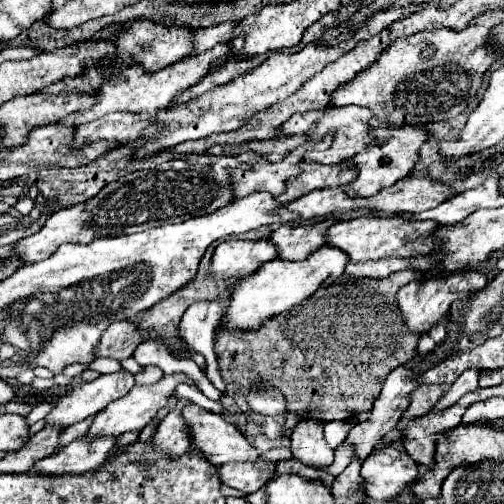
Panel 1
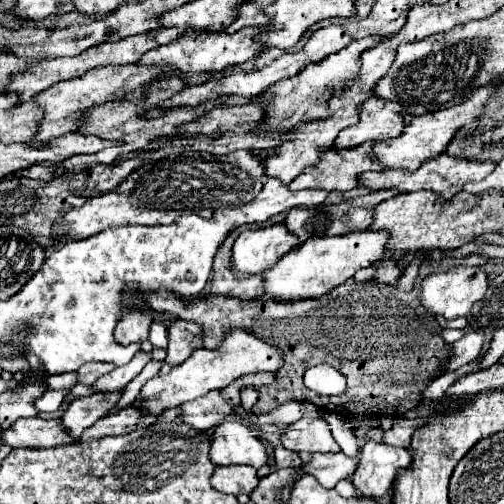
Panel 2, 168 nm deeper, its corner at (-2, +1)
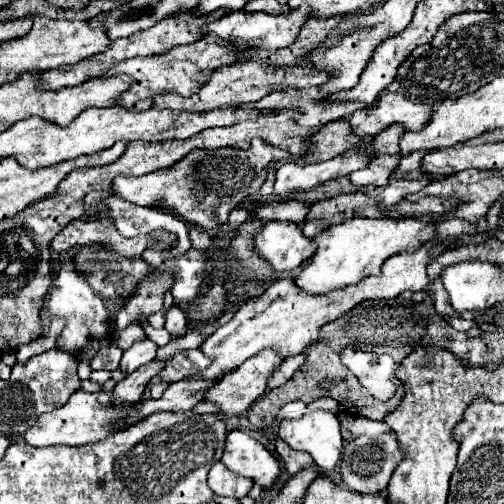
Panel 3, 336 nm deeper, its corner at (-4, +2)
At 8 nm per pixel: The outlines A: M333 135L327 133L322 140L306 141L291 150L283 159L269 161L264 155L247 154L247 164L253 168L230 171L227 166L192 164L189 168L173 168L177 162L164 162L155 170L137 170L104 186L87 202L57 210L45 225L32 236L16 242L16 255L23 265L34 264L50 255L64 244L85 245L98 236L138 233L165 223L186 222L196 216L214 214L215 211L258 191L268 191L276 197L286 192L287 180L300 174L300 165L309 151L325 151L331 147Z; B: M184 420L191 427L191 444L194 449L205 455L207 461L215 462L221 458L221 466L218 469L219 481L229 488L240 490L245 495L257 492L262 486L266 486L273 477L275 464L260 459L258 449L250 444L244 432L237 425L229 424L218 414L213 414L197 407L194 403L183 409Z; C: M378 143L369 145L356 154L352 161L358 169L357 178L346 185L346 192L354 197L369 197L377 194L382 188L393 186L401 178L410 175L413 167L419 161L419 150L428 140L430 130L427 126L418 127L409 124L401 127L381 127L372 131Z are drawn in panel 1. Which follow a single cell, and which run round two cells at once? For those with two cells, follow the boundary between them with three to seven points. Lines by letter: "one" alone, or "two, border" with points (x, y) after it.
A: two, border (230, 171), (232, 193), (235, 199)
B: two, border (259, 459), (257, 458), (254, 461), (234, 460), (222, 464)
C: one

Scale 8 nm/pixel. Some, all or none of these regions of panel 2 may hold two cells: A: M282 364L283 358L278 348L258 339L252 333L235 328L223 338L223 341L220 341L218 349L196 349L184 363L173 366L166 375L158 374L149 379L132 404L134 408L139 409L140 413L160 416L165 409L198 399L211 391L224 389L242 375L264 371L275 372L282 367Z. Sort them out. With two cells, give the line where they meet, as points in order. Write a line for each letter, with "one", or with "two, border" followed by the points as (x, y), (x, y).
A: one

